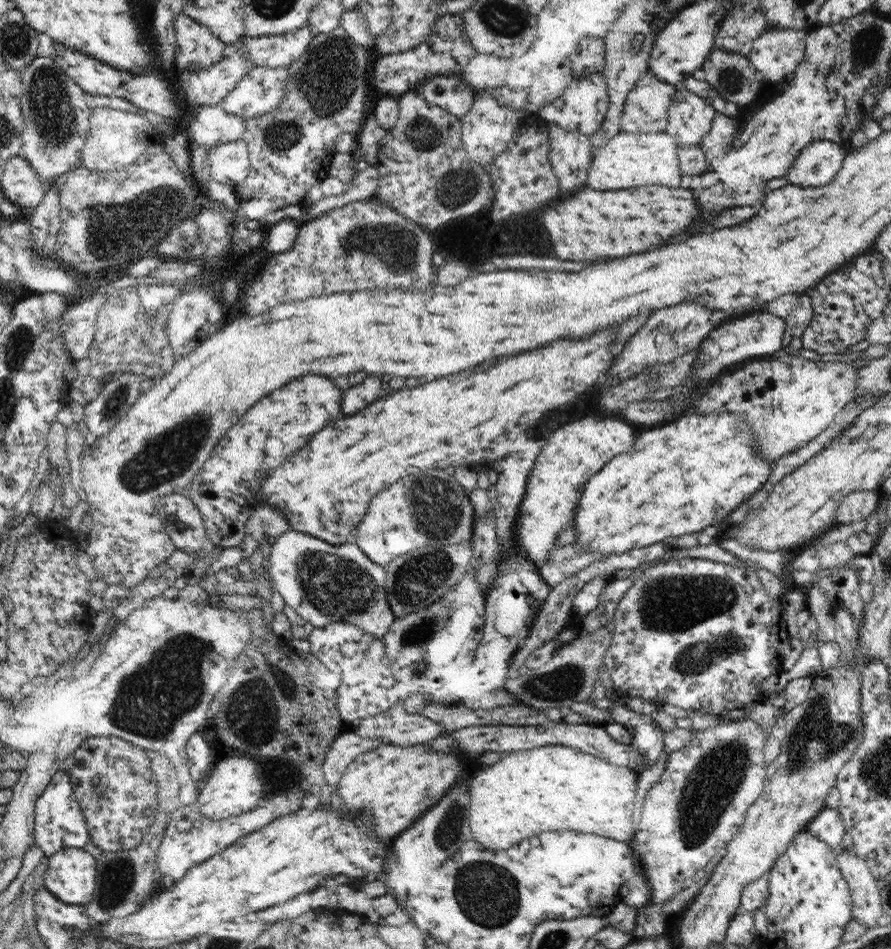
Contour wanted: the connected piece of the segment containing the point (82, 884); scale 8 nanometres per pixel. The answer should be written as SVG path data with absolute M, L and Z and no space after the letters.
M63 848L47 857L47 869L40 874L38 882L64 903L84 906L91 902L95 891L96 865L98 854L90 848Z

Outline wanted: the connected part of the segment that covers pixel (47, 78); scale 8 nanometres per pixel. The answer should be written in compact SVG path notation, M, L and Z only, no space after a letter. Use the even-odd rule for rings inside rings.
M40 56L34 57L30 66L20 70L24 90L20 92L21 106L16 116L36 124L36 128L20 128L21 156L30 162L45 189L52 184L61 185L67 174L82 168L79 149L84 146L93 105L81 87L61 71L49 57ZM54 74L58 76L58 82L54 82ZM74 128L78 128L78 136L71 132Z

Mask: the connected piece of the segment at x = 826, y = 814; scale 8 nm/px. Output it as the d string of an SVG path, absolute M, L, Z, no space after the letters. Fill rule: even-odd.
M824 808L805 826L812 836L824 841L831 848L846 845L848 835L845 832L844 821L838 814L838 808Z

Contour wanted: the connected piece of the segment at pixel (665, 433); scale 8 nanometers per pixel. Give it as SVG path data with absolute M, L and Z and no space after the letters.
M738 412L734 413L686 413L676 416L676 418L659 424L658 426L645 427L641 430L640 434L635 440L636 444L632 446L632 450L628 450L626 454L620 454L616 458L612 458L598 474L594 474L586 488L584 488L584 494L580 498L578 504L576 504L576 510L574 510L574 526L576 528L569 528L568 537L577 542L582 550L583 560L595 559L594 556L599 558L605 558L610 556L610 552L628 552L629 550L642 548L660 541L666 540L686 540L697 539L700 534L692 534L692 532L702 533L708 528L714 528L718 523L723 522L732 512L738 509L738 507L751 498L754 494L760 491L760 488L766 484L770 474L772 474L772 468L774 463L769 464L766 459L760 459L760 447L758 439L754 430L750 427L750 422L741 420Z

